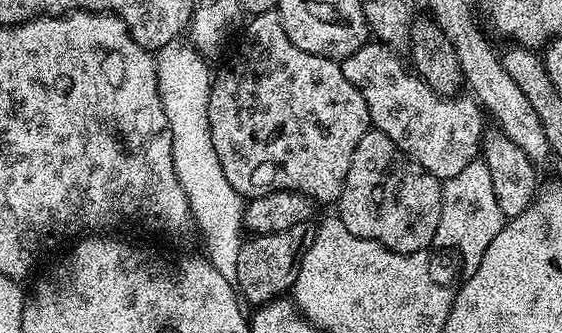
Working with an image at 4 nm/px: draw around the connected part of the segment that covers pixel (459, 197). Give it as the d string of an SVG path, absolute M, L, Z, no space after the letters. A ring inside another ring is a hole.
M482 160L471 162L458 172L458 176L443 179L442 216L438 220L438 232L434 232L432 246L445 251L456 250L464 262L465 271L472 273L486 254L490 240L502 232L505 221L502 208L498 208L498 200L494 197L490 168L486 168Z

